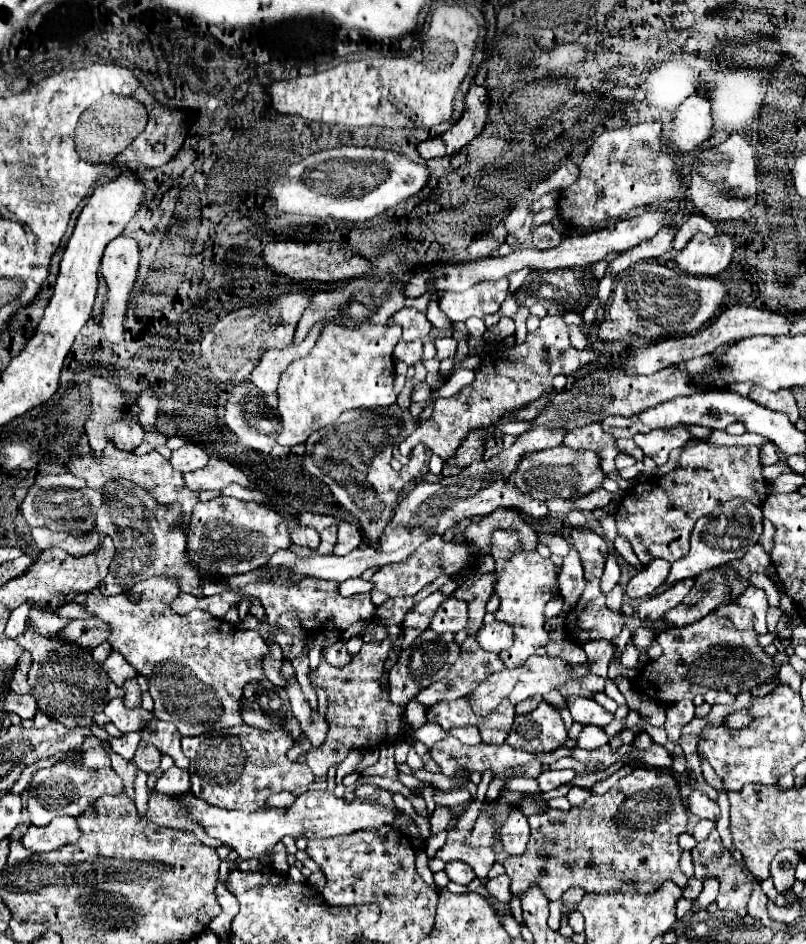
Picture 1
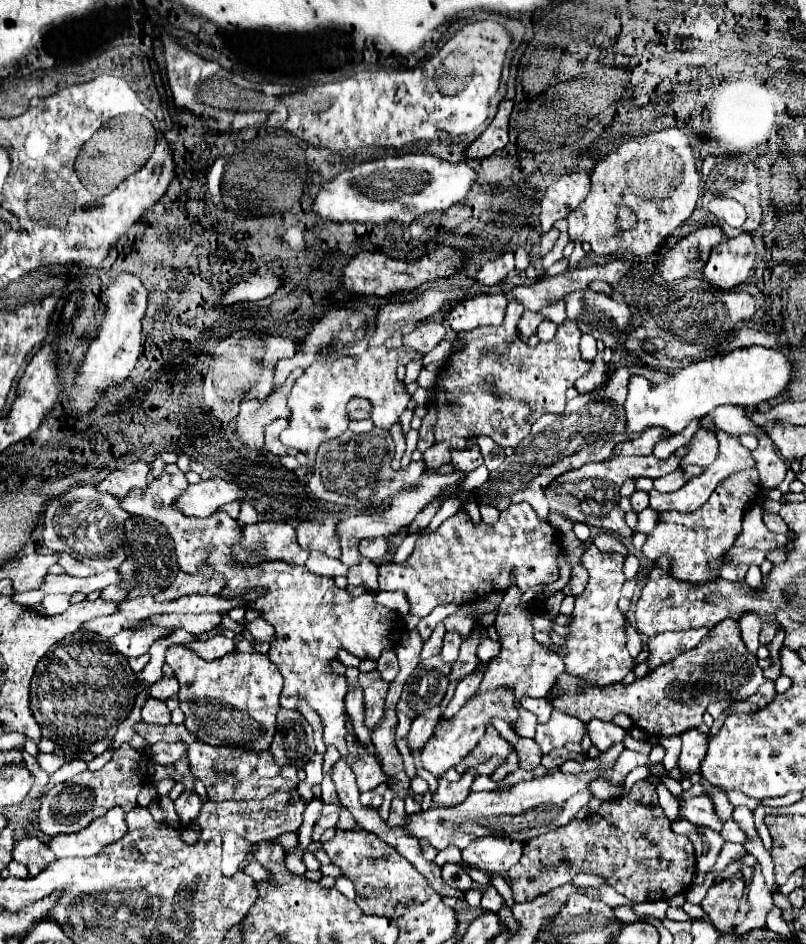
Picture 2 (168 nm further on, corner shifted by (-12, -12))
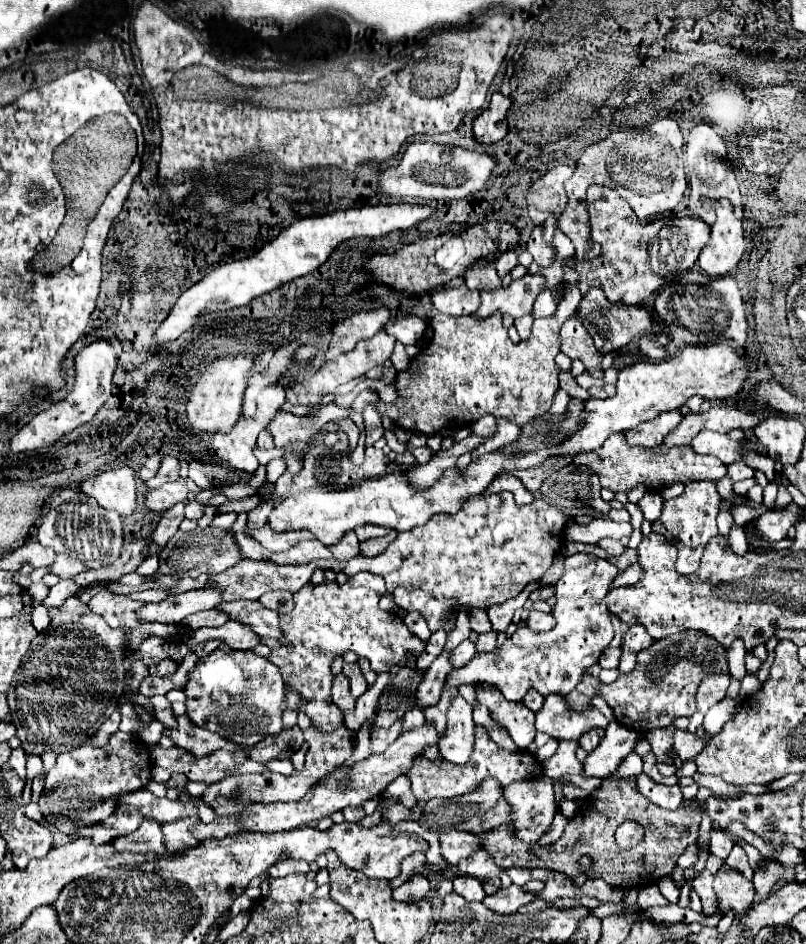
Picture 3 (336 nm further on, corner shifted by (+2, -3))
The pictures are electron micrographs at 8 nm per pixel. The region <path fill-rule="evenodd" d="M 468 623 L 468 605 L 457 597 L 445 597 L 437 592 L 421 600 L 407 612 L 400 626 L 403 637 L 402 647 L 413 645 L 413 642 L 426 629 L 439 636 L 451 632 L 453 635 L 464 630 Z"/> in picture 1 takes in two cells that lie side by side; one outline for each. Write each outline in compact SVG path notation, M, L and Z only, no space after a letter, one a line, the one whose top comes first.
M440 592L432 593L407 612L400 626L403 637L402 647L404 649L413 645L413 642L415 642L426 629L429 629L431 619L434 617L435 612L444 599L444 594Z
M445 597L431 619L429 629L439 636L464 630L468 623L468 605L457 597Z

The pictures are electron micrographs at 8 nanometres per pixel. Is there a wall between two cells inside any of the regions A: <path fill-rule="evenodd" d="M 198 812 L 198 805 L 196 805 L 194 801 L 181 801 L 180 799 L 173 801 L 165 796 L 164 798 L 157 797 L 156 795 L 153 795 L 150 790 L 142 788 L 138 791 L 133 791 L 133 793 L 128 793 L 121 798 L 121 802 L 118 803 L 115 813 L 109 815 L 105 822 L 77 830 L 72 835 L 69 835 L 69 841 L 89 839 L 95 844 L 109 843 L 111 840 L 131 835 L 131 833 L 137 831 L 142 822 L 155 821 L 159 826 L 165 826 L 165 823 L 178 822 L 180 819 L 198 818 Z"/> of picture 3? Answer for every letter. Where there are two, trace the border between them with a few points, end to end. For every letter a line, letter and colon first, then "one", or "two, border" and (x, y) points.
A: one

